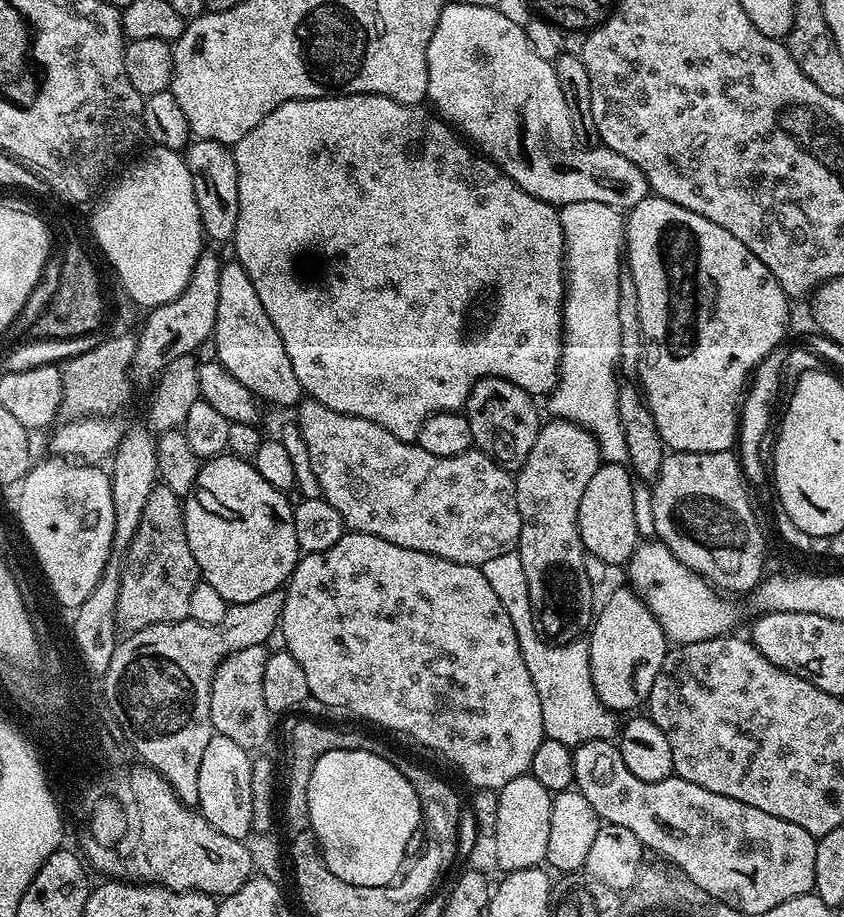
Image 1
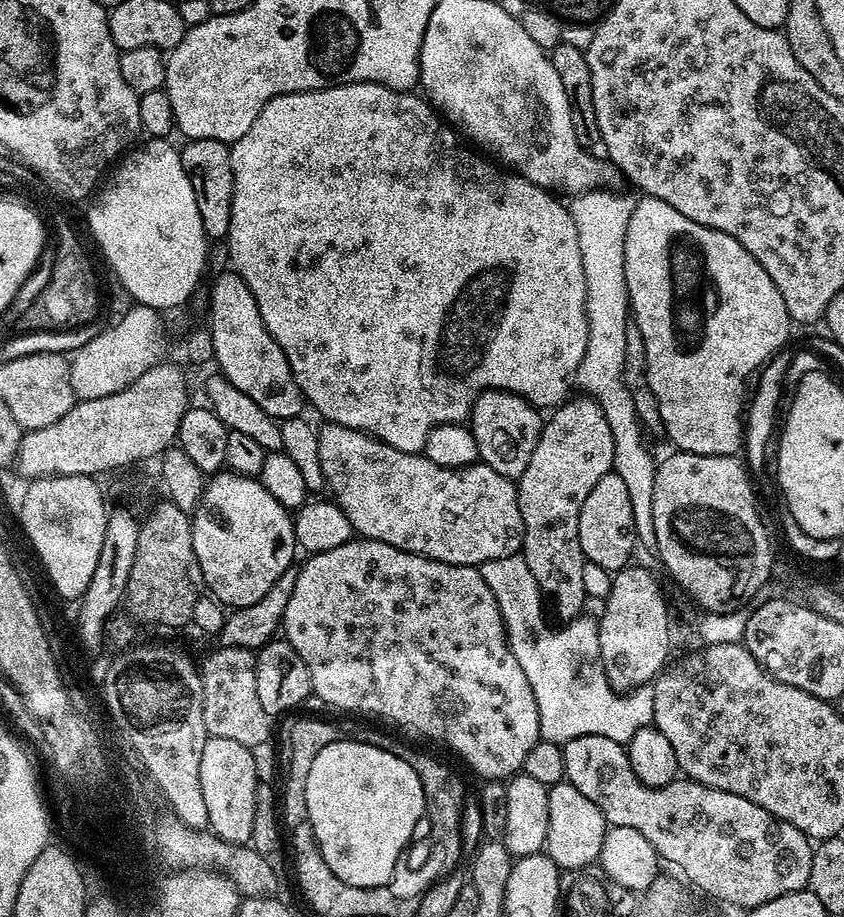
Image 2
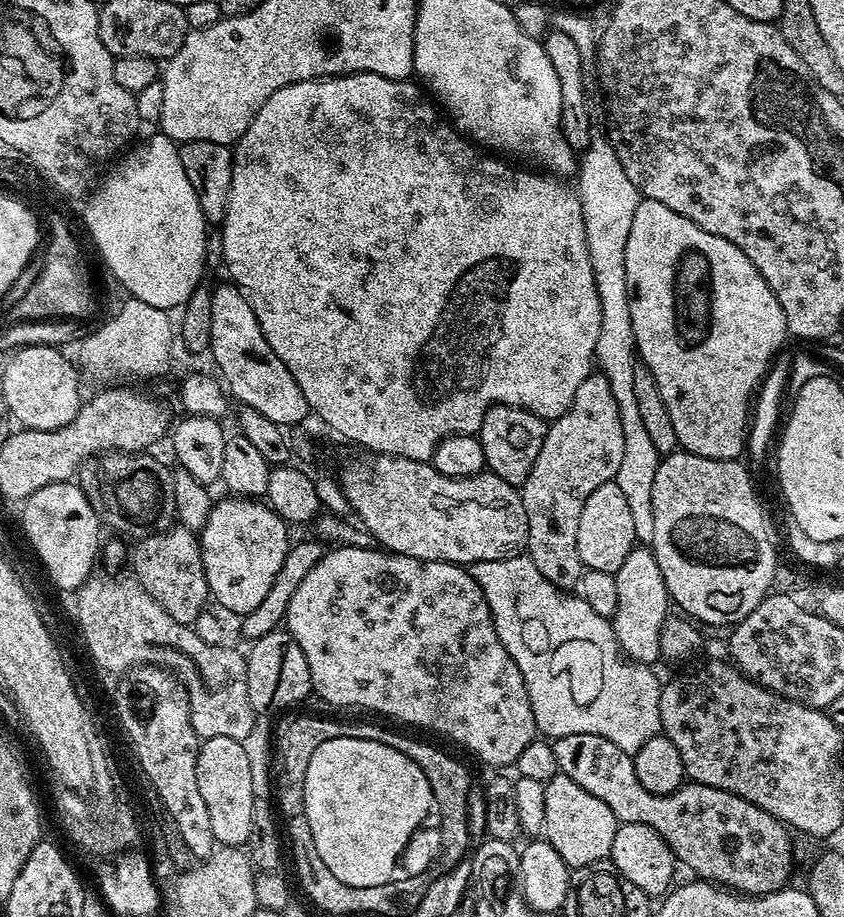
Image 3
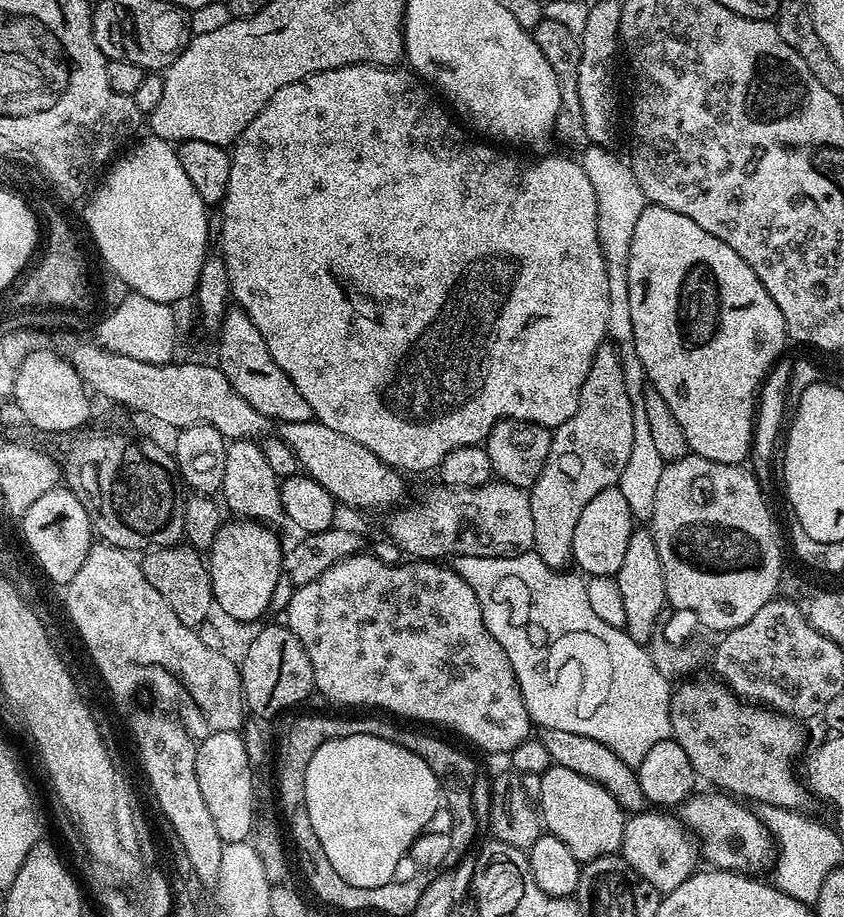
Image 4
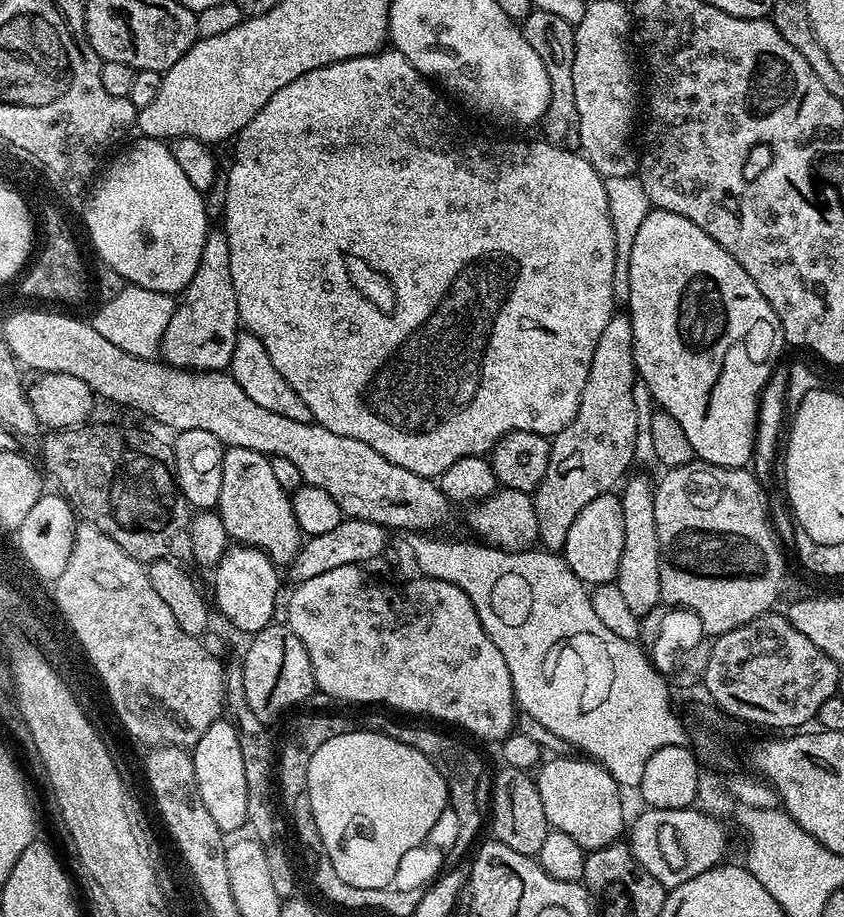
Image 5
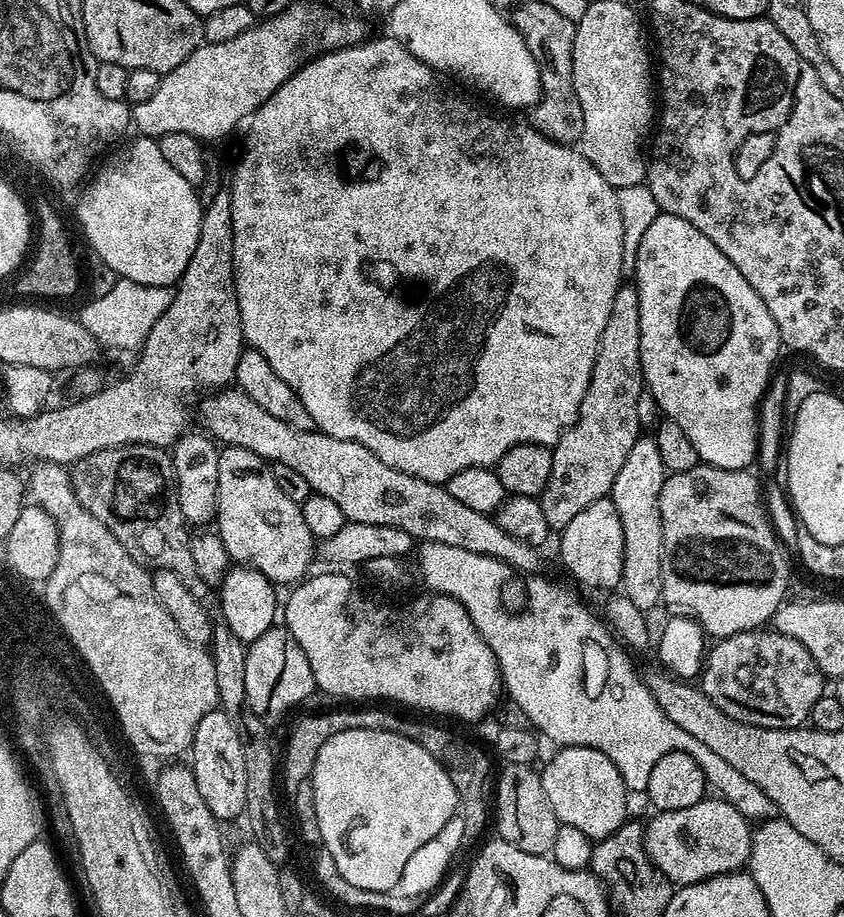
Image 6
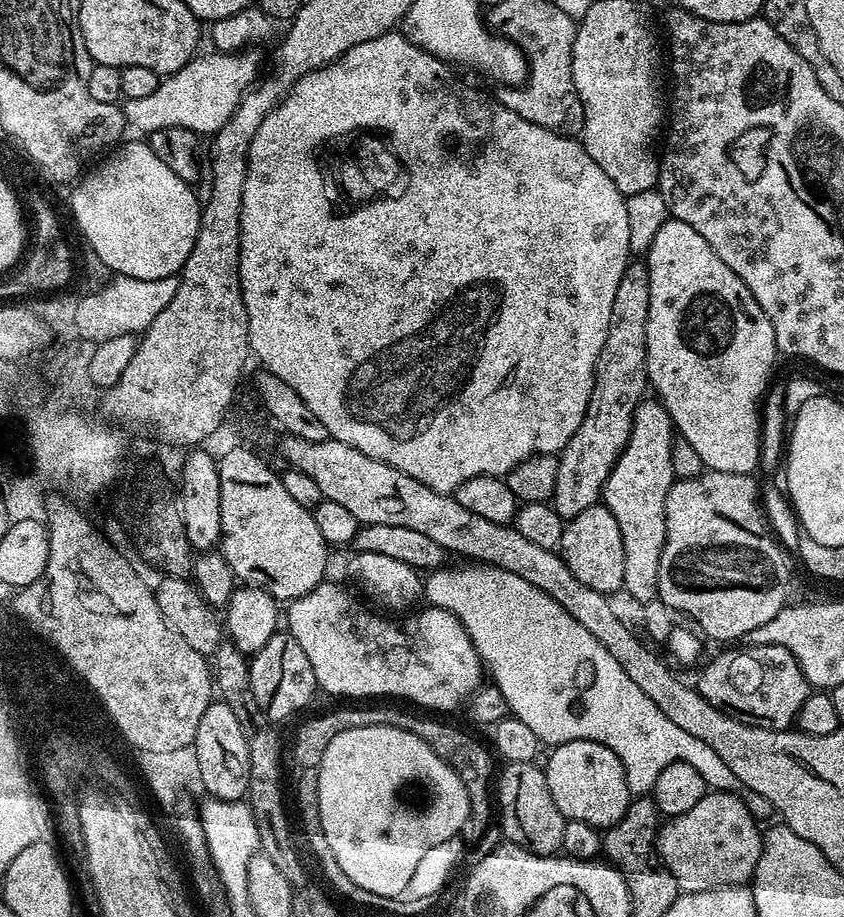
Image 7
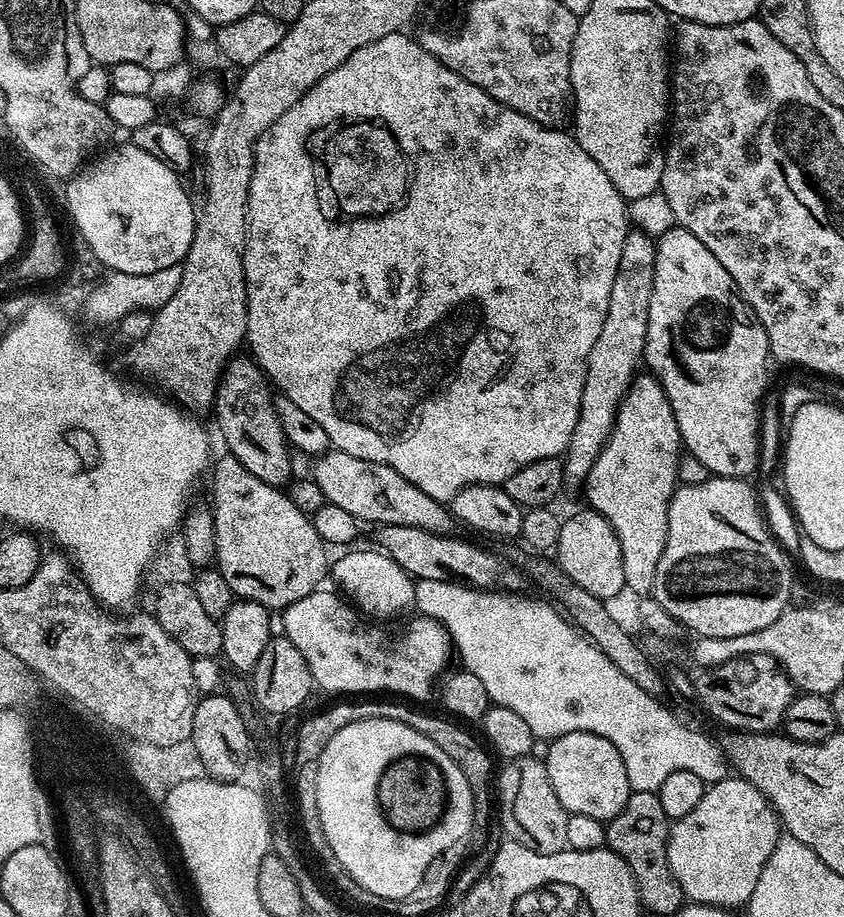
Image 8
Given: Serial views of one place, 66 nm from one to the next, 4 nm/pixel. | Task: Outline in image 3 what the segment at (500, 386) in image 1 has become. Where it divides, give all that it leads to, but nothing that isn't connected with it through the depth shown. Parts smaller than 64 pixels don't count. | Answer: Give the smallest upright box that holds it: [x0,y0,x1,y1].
[478,404,548,486]

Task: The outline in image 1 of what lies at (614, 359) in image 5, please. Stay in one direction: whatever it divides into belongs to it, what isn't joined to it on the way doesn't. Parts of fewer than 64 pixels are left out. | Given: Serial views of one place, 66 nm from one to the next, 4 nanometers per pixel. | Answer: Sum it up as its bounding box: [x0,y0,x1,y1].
[514,418,602,644]

